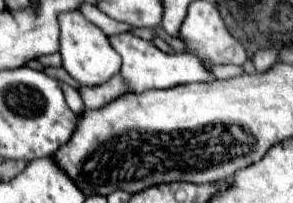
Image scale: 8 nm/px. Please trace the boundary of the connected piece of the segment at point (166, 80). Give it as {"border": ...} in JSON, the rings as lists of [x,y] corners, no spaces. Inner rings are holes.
{"border":[[[128,32],[110,36],[112,48],[122,56],[122,70],[120,74],[132,88],[132,92],[146,92],[146,90],[166,90],[174,88],[180,84],[190,84],[190,82],[212,82],[214,74],[202,64],[200,58],[192,54],[166,54],[158,50],[152,42],[146,42],[142,38],[136,38]]]}

